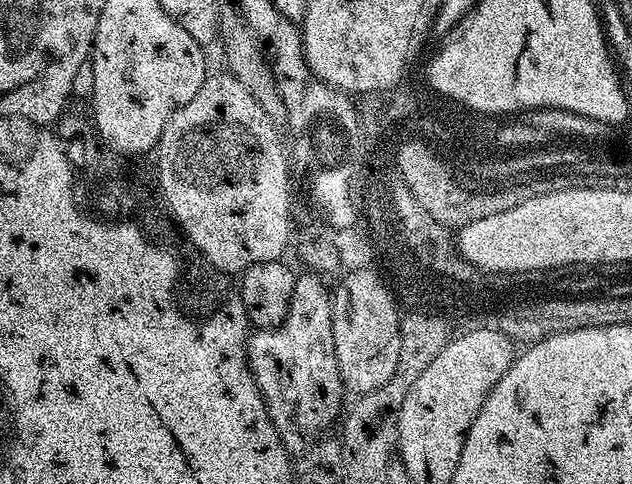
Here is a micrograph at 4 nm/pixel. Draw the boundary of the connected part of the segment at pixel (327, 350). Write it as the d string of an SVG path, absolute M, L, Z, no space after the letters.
M303 271L295 279L292 290L292 302L284 322L275 328L260 328L251 331L246 342L246 355L250 361L250 372L254 376L256 386L266 403L268 418L272 418L272 426L276 426L276 434L280 442L291 454L301 454L330 428L330 423L343 415L344 389L340 370L336 362L336 346L332 338L332 310L334 302L331 289L326 289L327 281L323 277L309 271Z

